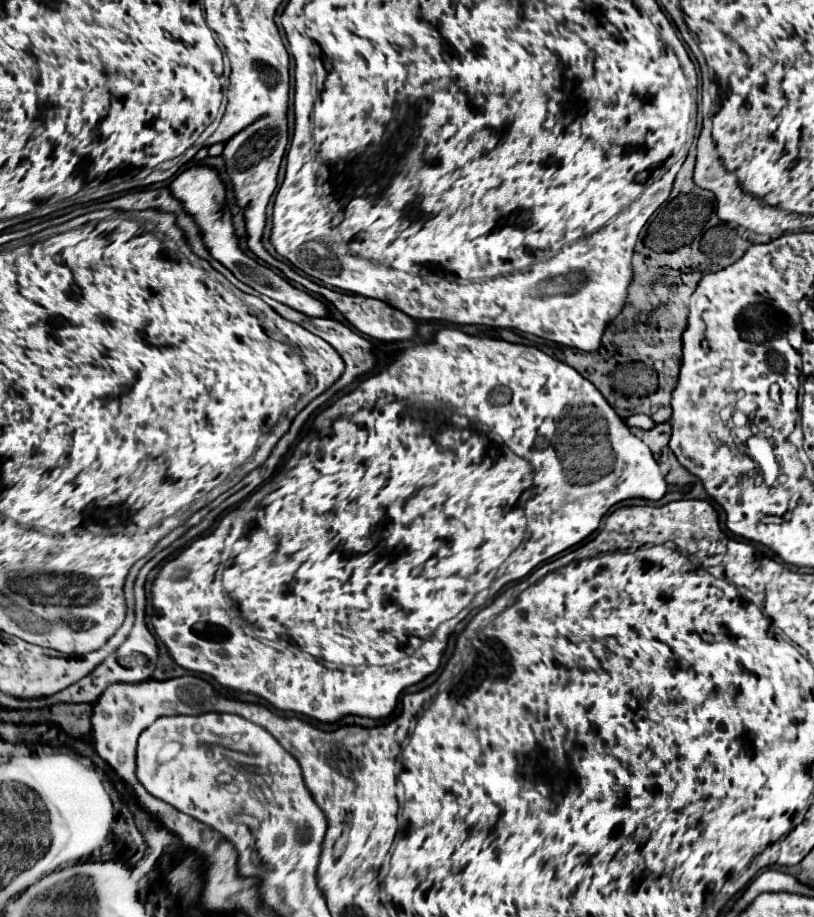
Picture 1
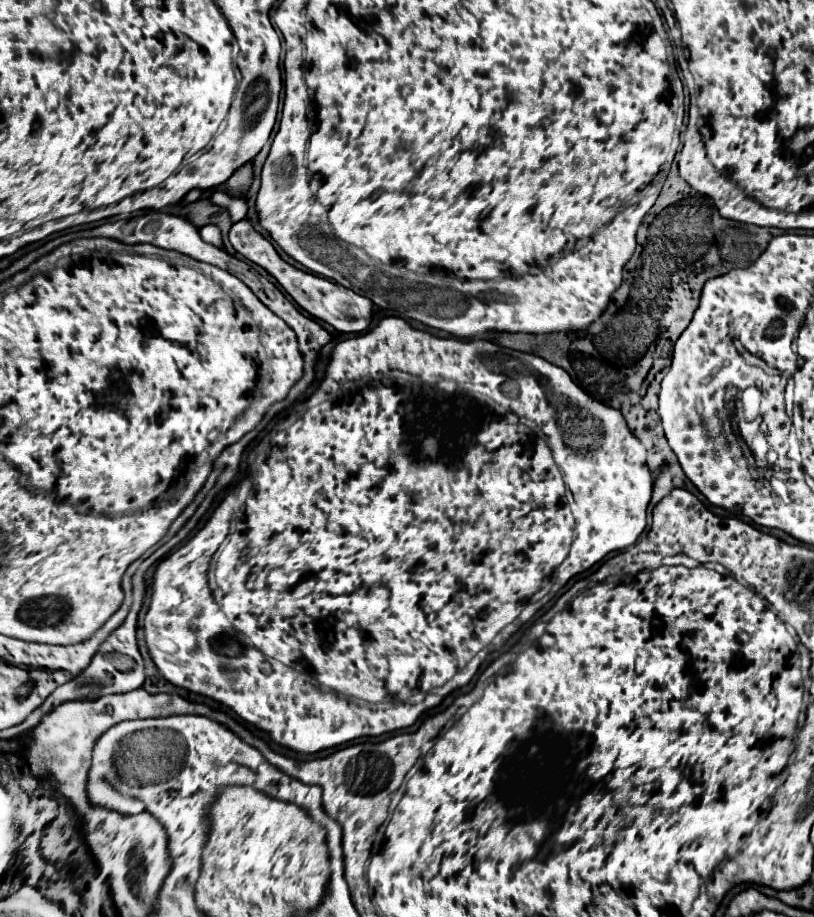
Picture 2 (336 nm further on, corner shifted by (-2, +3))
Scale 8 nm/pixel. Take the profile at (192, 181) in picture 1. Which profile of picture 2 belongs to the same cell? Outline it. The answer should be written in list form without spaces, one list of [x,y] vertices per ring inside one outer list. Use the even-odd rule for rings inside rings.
[[[204,226],[200,228],[200,236],[206,240],[206,242],[212,242],[214,246],[220,246],[222,248],[222,240],[220,240],[220,230],[216,226]]]

